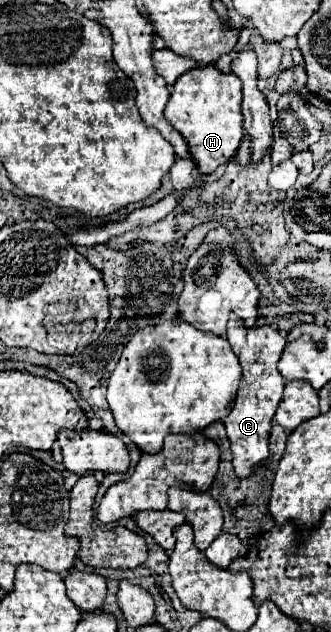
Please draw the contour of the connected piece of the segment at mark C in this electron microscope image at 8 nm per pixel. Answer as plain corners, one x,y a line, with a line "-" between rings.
230,321
226,339
240,359
242,365
242,383
238,389
238,395
234,399
234,409
224,419
224,427
228,433
228,439
232,443
232,467
238,477
250,477
254,469
268,459
268,437
272,429
272,417
276,413
276,407
282,399
284,379
278,373
278,361
286,345
286,337
272,329
270,325
264,327
244,327
242,321

